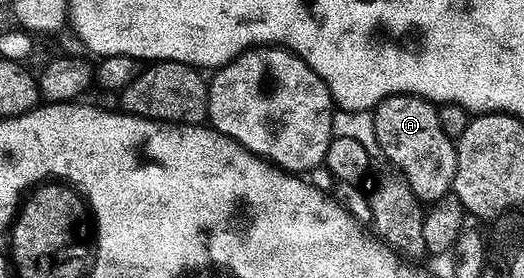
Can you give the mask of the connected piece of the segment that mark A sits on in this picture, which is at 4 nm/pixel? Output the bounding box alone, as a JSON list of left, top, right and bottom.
[371,95,456,201]

